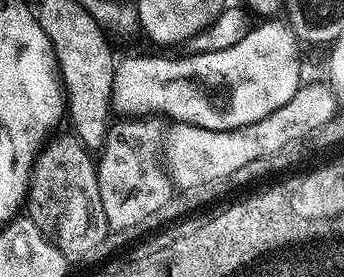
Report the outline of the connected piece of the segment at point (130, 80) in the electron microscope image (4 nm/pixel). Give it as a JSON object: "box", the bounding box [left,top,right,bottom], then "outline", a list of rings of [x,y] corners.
{"box":[111,20,302,130],"outline":[[[264,20],[261,26],[253,25],[247,32],[246,36],[242,36],[242,40],[238,40],[238,44],[232,45],[230,48],[222,48],[222,52],[206,52],[205,54],[194,54],[191,52],[185,53],[185,58],[124,58],[122,57],[115,63],[115,70],[113,72],[113,86],[112,86],[112,97],[111,97],[111,109],[113,111],[116,110],[118,113],[117,115],[123,116],[125,119],[128,120],[144,120],[147,119],[149,116],[156,116],[152,114],[165,114],[166,117],[172,118],[168,119],[171,120],[173,123],[176,124],[183,124],[186,126],[197,126],[198,128],[206,128],[207,130],[233,130],[234,128],[242,128],[246,124],[254,124],[258,120],[262,120],[266,116],[270,116],[270,112],[274,112],[278,108],[282,108],[282,104],[286,104],[294,95],[296,95],[297,90],[300,89],[302,85],[302,79],[300,79],[300,58],[296,55],[296,46],[298,47],[298,39],[295,34],[292,33],[291,29],[283,21],[274,22],[278,20]]]}

